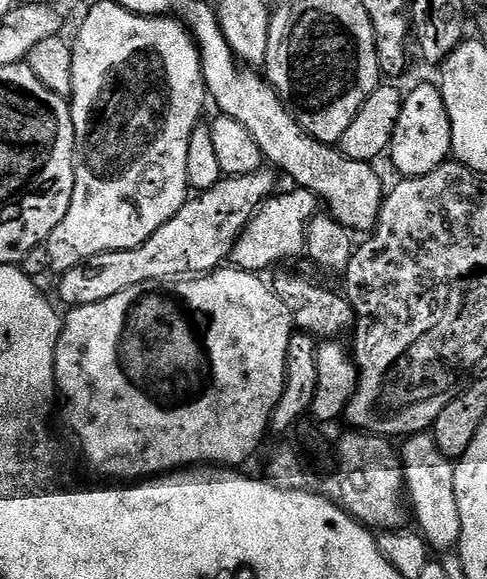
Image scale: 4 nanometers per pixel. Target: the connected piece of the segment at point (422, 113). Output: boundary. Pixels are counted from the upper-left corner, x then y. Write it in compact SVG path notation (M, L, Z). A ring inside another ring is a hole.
M434 82L419 84L402 100L399 122L389 148L394 167L404 178L434 173L450 158L452 147L450 116L447 115L440 88Z

